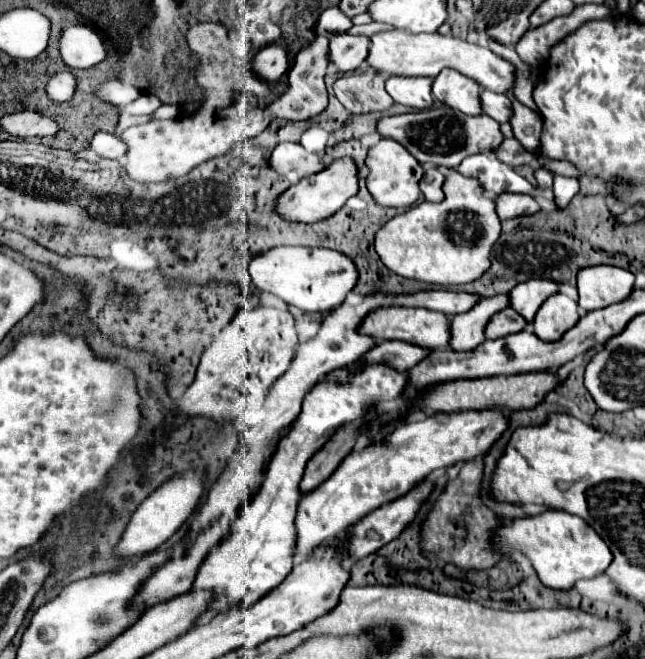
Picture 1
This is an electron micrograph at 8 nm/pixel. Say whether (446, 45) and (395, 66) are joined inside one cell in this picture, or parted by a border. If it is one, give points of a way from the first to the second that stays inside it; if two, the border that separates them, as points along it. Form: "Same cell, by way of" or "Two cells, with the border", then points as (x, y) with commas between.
Same cell, by way of (420, 53)

